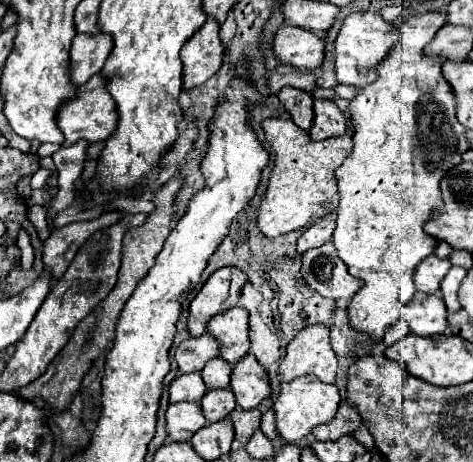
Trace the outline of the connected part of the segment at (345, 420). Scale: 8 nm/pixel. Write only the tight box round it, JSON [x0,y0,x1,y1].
[313,400,361,440]

